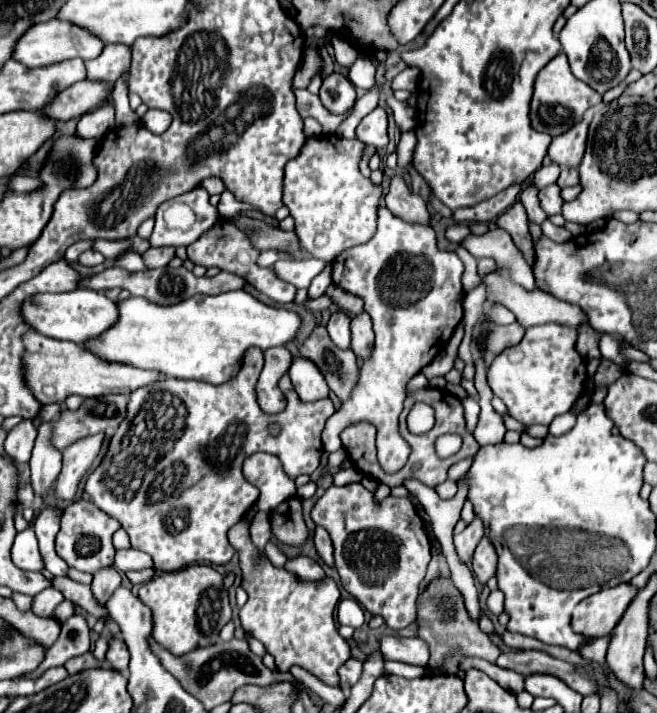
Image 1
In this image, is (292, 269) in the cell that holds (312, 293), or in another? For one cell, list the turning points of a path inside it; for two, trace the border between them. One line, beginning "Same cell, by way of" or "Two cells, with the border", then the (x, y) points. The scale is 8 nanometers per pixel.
Two cells, with the border (306, 289), (309, 288), (311, 282), (318, 275), (321, 275), (326, 270), (328, 263)

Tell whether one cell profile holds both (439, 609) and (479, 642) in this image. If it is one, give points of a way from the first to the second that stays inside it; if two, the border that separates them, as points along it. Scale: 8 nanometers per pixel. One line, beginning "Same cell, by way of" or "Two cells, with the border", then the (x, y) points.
Same cell, by way of (456, 630)

